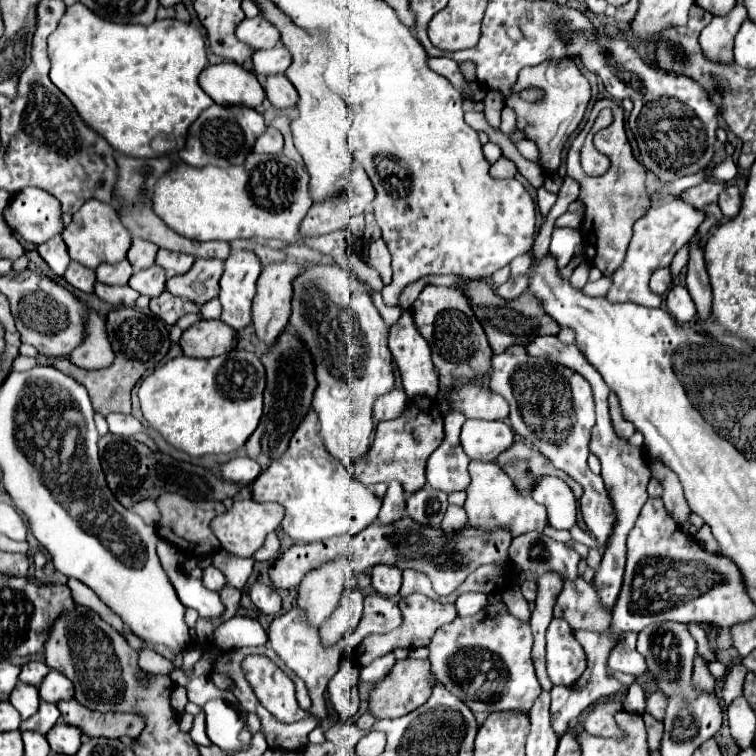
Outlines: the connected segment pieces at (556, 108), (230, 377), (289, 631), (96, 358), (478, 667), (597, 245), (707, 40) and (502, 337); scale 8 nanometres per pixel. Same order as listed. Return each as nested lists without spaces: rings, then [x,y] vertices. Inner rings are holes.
[[[549,58],[547,62],[541,62],[539,66],[523,68],[519,72],[519,78],[515,82],[515,94],[505,100],[507,106],[511,106],[517,114],[517,130],[521,130],[529,140],[533,140],[539,148],[539,164],[547,174],[557,174],[561,164],[563,148],[569,140],[569,136],[577,130],[585,108],[591,98],[591,88],[579,66],[573,58]],[[527,86],[537,86],[545,92],[545,98],[537,104],[529,104],[517,96],[519,90],[525,90]]]
[[[231,350],[211,360],[179,356],[165,362],[139,386],[145,420],[173,448],[189,456],[229,454],[241,448],[259,424],[263,410],[265,370],[257,354]]]
[[[293,608],[277,618],[273,618],[271,626],[269,626],[269,646],[277,652],[277,656],[299,676],[305,680],[309,694],[313,698],[313,706],[311,706],[311,714],[317,718],[325,718],[327,710],[325,710],[325,700],[323,700],[323,692],[327,690],[327,682],[333,678],[333,674],[327,672],[337,672],[339,668],[333,668],[339,664],[339,654],[333,654],[333,646],[323,646],[319,632],[315,630],[315,626],[311,626],[307,622],[307,614],[303,614],[303,608]]]
[[[89,310],[87,316],[87,336],[81,346],[77,346],[69,358],[79,368],[107,368],[115,360],[115,352],[111,350],[111,342],[107,338],[105,322],[99,318],[95,310]]]
[[[487,594],[487,606],[477,616],[457,616],[447,626],[441,626],[427,646],[435,678],[475,714],[499,710],[529,712],[541,694],[533,670],[533,635],[529,622],[511,616],[507,610],[493,612],[491,608],[499,602],[501,596]]]
[[[603,98],[599,102],[595,102],[589,122],[585,124],[585,128],[579,132],[579,136],[573,140],[569,154],[567,154],[567,176],[575,178],[581,184],[581,194],[579,198],[585,204],[585,218],[581,222],[581,234],[583,234],[583,252],[585,258],[589,260],[589,264],[597,266],[605,276],[611,276],[611,272],[619,266],[619,262],[623,262],[625,250],[629,246],[631,240],[631,228],[635,224],[635,220],[639,220],[651,206],[649,196],[645,192],[645,168],[643,164],[639,164],[633,158],[631,146],[627,142],[625,136],[625,126],[623,126],[623,108],[609,100]],[[603,108],[611,108],[615,114],[615,120],[609,128],[605,128],[603,132],[597,132],[597,150],[603,152],[605,156],[609,156],[611,160],[611,168],[597,178],[591,178],[583,172],[581,164],[579,164],[579,150],[583,146],[583,140],[587,136],[587,132],[591,130],[595,116],[603,110]]]
[[[737,4],[727,16],[715,16],[711,24],[703,28],[699,44],[709,60],[721,64],[733,62],[733,40],[743,20],[747,20],[747,10],[743,4]]]
[[[471,280],[469,284],[461,286],[465,290],[465,294],[469,296],[471,300],[471,308],[475,310],[475,316],[479,318],[479,322],[483,324],[485,328],[485,334],[487,334],[487,340],[493,348],[495,354],[501,354],[503,350],[507,350],[507,346],[515,346],[515,344],[521,344],[521,346],[527,346],[531,344],[537,336],[545,336],[545,334],[551,334],[551,336],[557,336],[559,334],[559,326],[555,320],[551,320],[545,310],[541,308],[541,302],[537,298],[533,298],[529,292],[525,292],[523,296],[515,298],[515,300],[503,300],[487,282],[483,280]]]

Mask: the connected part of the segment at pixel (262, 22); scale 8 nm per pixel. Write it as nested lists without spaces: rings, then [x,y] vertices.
[[[263,16],[241,20],[237,30],[235,30],[235,36],[243,44],[247,44],[251,50],[273,48],[273,46],[277,46],[277,42],[281,38],[279,30],[273,24],[269,24]]]

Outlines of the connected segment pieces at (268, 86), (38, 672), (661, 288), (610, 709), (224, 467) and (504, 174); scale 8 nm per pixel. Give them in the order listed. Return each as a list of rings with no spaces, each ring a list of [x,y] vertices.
[[[285,74],[269,76],[265,80],[265,92],[267,92],[269,102],[279,110],[293,108],[297,104],[297,100],[299,100],[299,94],[297,94],[295,86],[285,78]]]
[[[27,662],[25,666],[21,666],[19,680],[31,686],[39,686],[47,674],[49,674],[49,668],[45,662]]]
[[[659,268],[659,270],[653,272],[653,276],[651,276],[651,290],[653,292],[665,294],[671,288],[673,278],[669,278],[671,276],[669,272],[671,272],[671,268]]]
[[[611,698],[605,702],[595,704],[583,718],[583,726],[589,734],[595,736],[605,736],[605,738],[623,738],[623,730],[613,720],[613,714],[621,710],[621,700]]]
[[[235,456],[225,464],[219,464],[219,472],[223,480],[231,482],[253,482],[259,476],[259,464],[249,456]]]
[[[501,156],[493,166],[491,166],[491,176],[493,178],[513,178],[517,174],[517,166],[515,162],[511,162],[509,158]]]

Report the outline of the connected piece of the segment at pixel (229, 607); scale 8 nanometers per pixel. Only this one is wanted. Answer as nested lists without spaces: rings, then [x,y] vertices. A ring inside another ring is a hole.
[[[229,584],[223,586],[223,590],[219,592],[221,594],[221,602],[225,604],[225,614],[223,614],[223,620],[229,620],[231,616],[235,616],[235,610],[239,608],[239,598],[241,598],[241,590],[239,588],[233,588]]]

